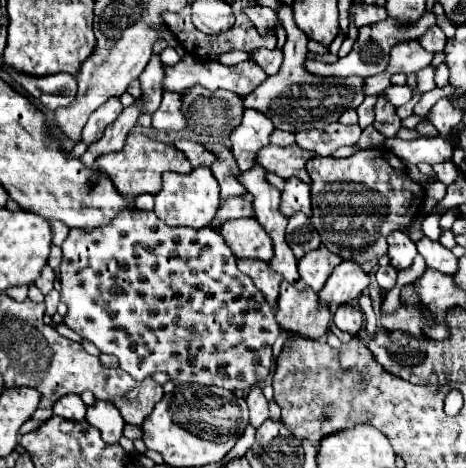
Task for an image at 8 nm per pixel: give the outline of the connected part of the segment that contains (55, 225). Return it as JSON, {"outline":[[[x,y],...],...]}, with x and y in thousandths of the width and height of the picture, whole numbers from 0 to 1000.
{"outline":[[[107,472],[107,485],[112,485],[112,494],[116,494],[116,524],[129,528],[150,489],[146,489],[137,476],[129,476],[129,472]]]}

